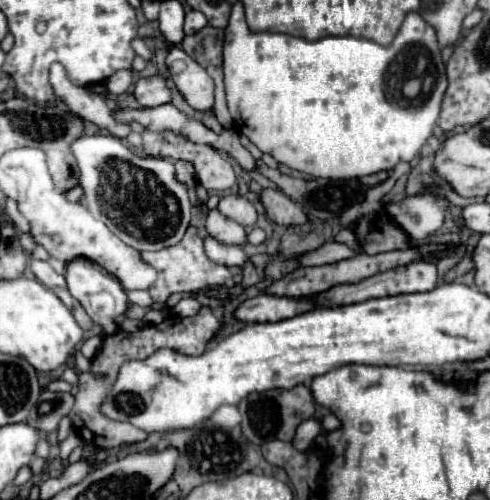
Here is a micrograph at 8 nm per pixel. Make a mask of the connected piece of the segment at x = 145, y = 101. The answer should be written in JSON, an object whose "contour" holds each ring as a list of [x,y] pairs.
{"contour":[[[162,75],[138,79],[136,89],[134,89],[134,97],[142,107],[156,107],[162,103],[170,103],[170,99],[172,99],[170,89],[168,89]]]}

